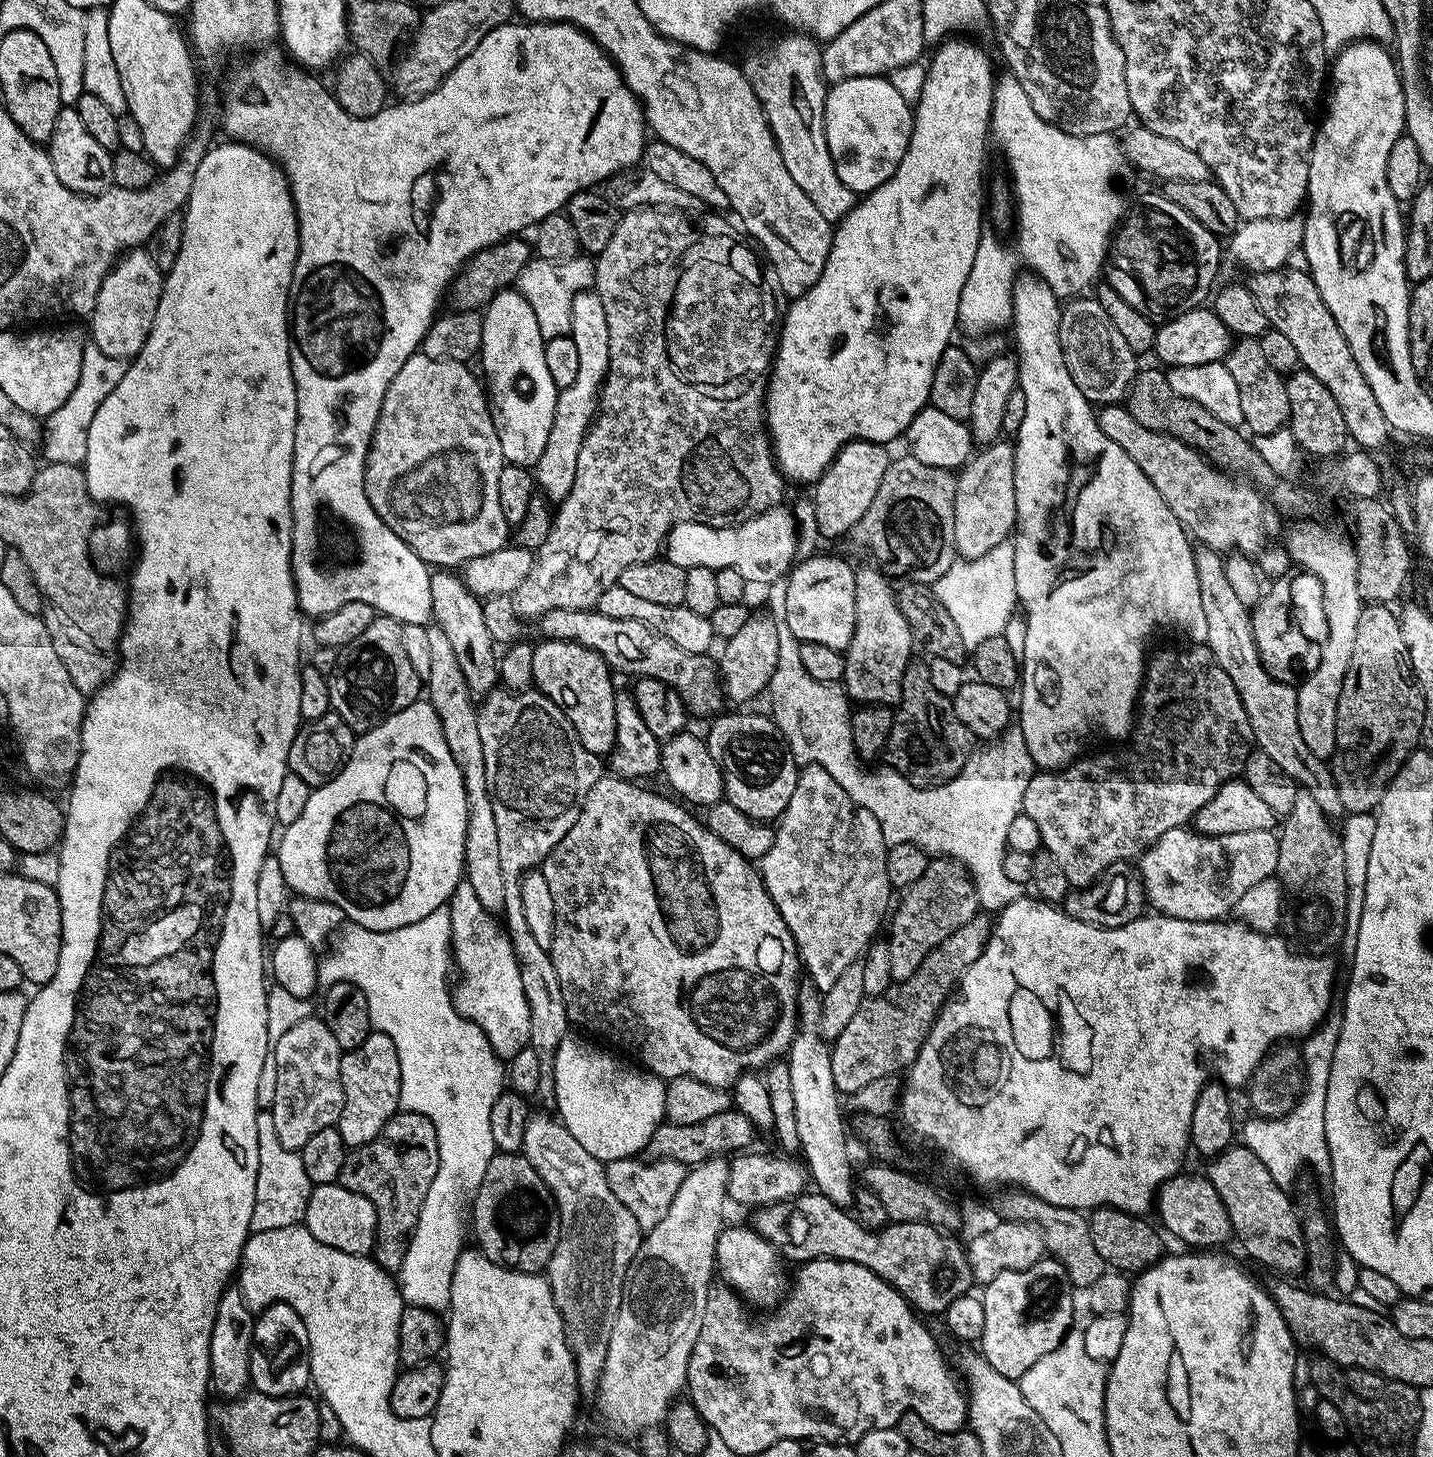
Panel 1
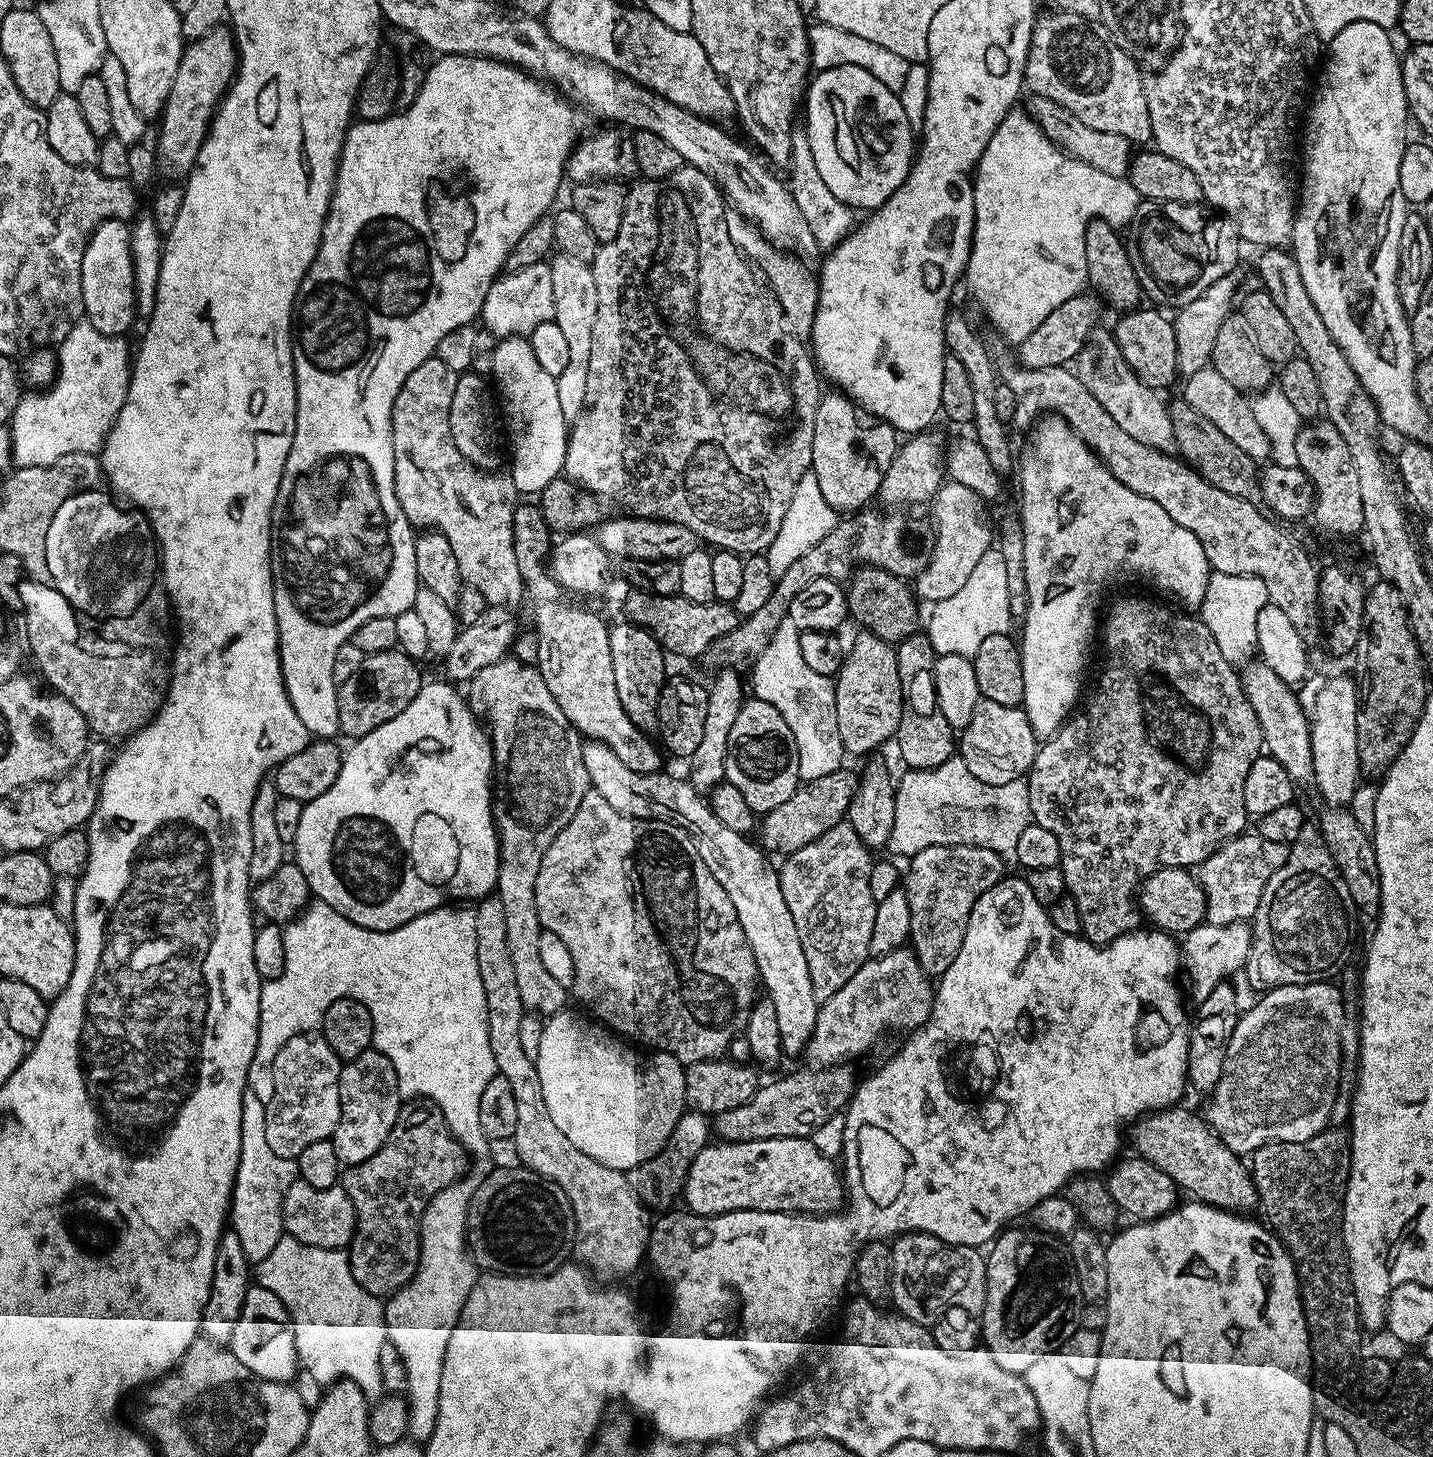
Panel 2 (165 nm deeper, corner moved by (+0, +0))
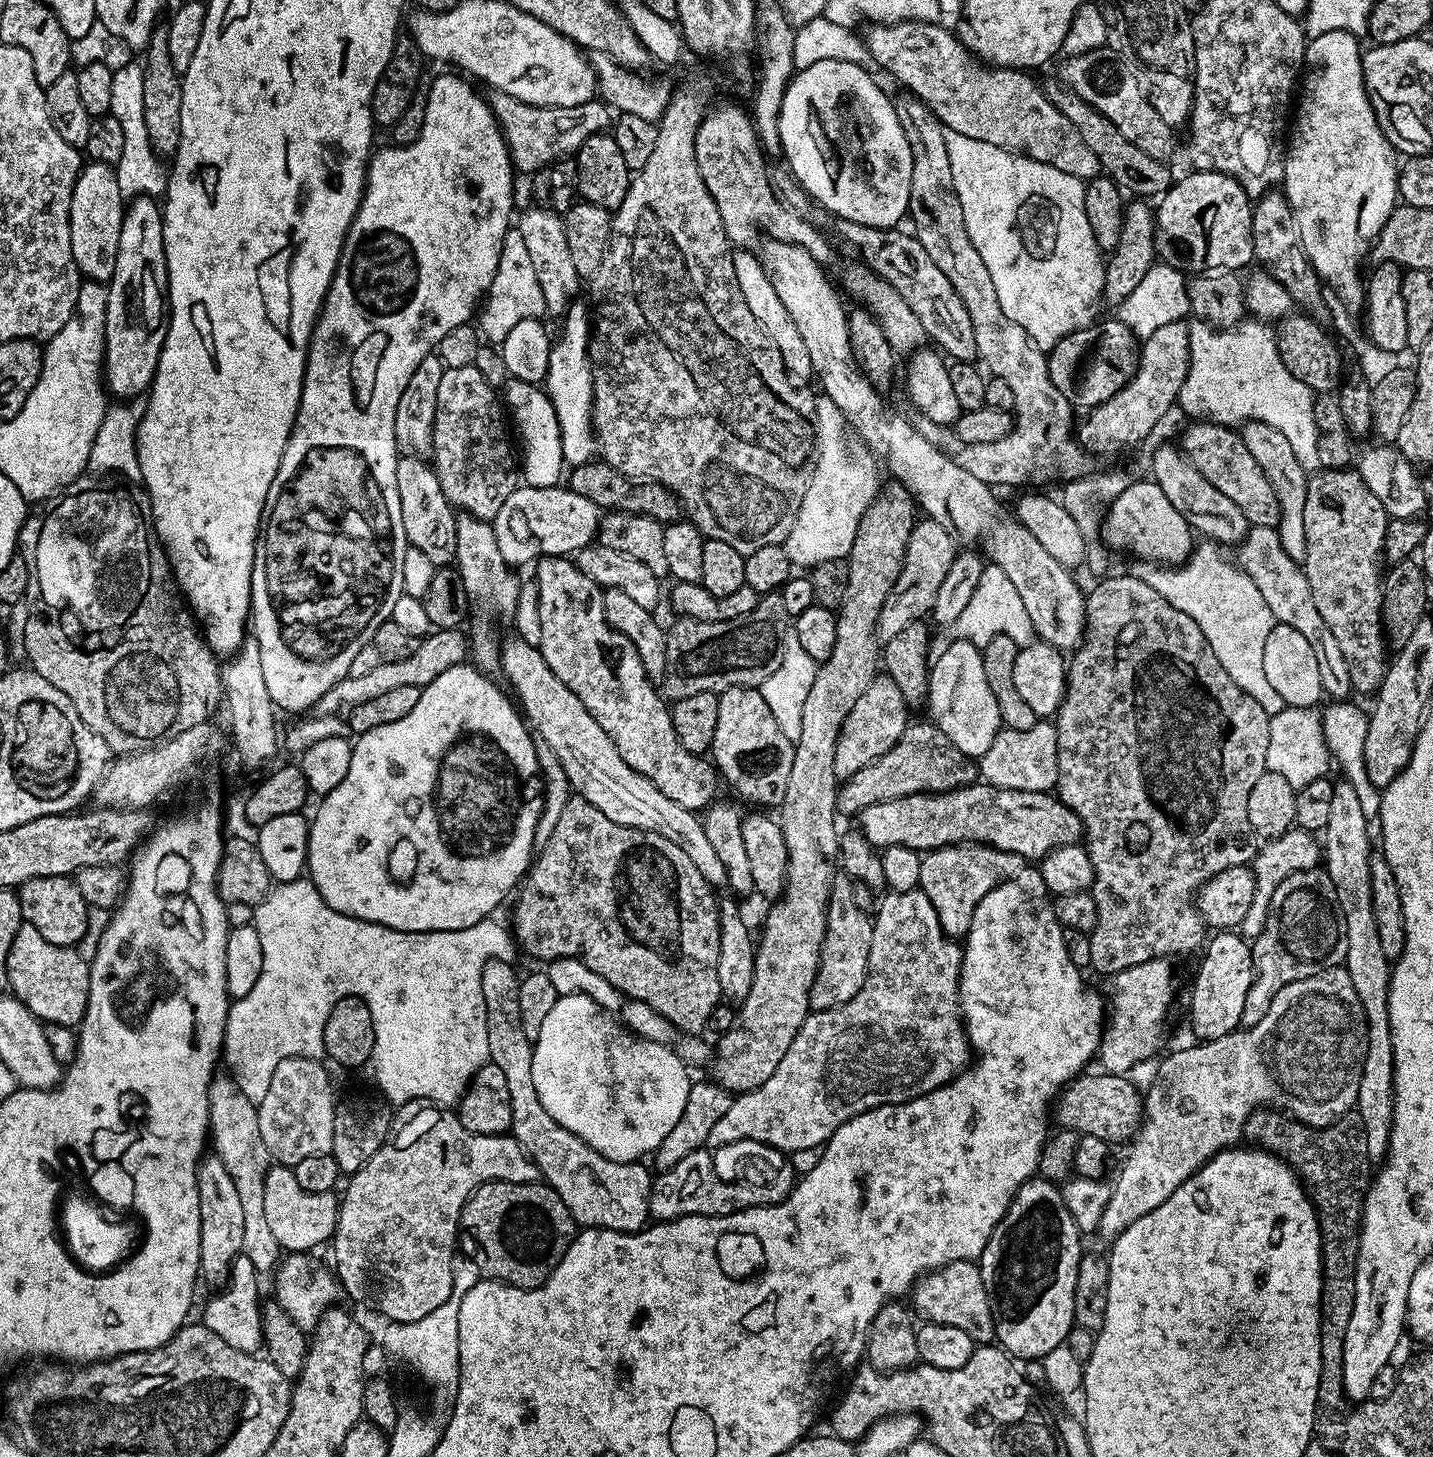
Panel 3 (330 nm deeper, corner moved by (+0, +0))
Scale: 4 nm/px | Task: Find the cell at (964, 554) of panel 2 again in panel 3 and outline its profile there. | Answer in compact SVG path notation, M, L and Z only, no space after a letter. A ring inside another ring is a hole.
M927 518L917 519L912 533L908 539L908 545L904 551L904 565L898 578L892 584L892 589L886 594L886 602L882 602L882 608L876 622L876 639L883 642L895 638L910 622L924 620L932 611L932 603L938 594L938 586L942 586L942 578L946 578L946 570L954 562L958 555L957 541L951 532L942 527L938 522Z

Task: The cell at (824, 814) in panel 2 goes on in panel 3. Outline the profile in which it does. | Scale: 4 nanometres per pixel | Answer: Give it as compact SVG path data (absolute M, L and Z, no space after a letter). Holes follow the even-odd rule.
M910 722L906 730L902 730L902 738L882 758L870 762L870 766L862 766L858 774L843 781L836 789L836 810L841 817L859 817L866 806L874 806L878 802L890 802L894 798L902 798L919 792L953 792L977 779L978 768L973 757L964 756L946 734L934 723L916 724Z

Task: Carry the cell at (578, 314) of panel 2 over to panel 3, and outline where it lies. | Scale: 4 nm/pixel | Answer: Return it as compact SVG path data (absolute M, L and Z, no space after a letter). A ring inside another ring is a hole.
M547 206L539 207L528 208L521 216L519 213L518 230L522 234L522 242L526 242L526 251L530 253L534 274L538 274L538 286L542 286L544 307L549 313L553 312L560 318L577 299L576 291L582 284L582 277L578 270L574 270L574 261L570 258L570 245L566 243L566 230L561 213L553 212Z

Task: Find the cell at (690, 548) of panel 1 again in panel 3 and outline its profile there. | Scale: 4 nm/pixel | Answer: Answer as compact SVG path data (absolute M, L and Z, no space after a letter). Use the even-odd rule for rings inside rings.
M518 486L502 502L502 510L490 521L494 530L494 538L498 538L498 550L502 550L502 558L509 566L516 564L531 565L537 558L546 556L568 556L585 548L597 539L602 510L590 498L582 498L582 494L574 494L567 486L557 486L555 488L530 488Z

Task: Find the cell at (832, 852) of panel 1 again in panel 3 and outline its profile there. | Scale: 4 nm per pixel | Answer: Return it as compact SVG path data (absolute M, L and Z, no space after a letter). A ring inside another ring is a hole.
M837 875L828 892L828 929L820 951L818 974L814 978L808 1003L809 1009L814 1012L825 1012L850 1002L854 994L862 990L864 980L868 976L873 921L868 914L858 910L851 896L852 883L847 876Z

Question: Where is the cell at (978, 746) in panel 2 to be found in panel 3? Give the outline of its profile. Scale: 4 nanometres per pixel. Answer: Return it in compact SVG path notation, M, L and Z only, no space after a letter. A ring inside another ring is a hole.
M1037 722L1030 730L1010 730L1001 727L990 742L990 750L979 757L978 772L983 783L1006 790L1030 790L1052 792L1056 787L1058 760L1056 758L1056 725L1052 722Z

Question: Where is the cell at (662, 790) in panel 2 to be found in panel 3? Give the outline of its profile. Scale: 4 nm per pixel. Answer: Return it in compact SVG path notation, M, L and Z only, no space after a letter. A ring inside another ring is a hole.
M519 638L511 639L505 639L500 650L502 676L516 687L515 699L523 715L531 722L535 733L540 734L539 739L554 750L562 770L566 770L571 791L598 806L598 810L602 810L610 822L657 832L662 834L662 838L676 841L682 850L686 850L690 862L698 866L698 874L702 874L708 884L723 885L726 879L722 861L706 839L706 830L702 830L700 825L701 817L689 808L678 806L678 802L670 802L670 798L666 798L666 794L662 794L654 782L630 770L630 766L622 762L622 754L614 750L614 742L610 742L606 730L602 730L602 726L590 718L590 710L578 702L578 694L574 694L574 690L564 685L558 679L558 674L546 666L546 658L542 658L539 647Z

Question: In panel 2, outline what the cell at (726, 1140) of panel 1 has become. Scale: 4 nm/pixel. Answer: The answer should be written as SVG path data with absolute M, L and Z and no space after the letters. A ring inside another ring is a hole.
M845 1062L835 1066L820 1066L816 1072L796 1072L793 1076L784 1076L773 1084L757 1087L756 1092L742 1106L734 1110L720 1112L714 1117L714 1132L724 1142L758 1142L766 1138L812 1138L823 1124L828 1124L836 1115L847 1109L856 1092L858 1076L852 1073L853 1065Z

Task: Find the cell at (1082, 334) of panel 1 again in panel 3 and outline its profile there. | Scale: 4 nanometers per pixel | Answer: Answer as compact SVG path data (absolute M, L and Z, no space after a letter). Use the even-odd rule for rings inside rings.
M1171 443L1162 445L1153 456L1150 472L1156 484L1162 486L1162 494L1170 498L1170 506L1174 506L1174 510L1178 510L1178 514L1182 514L1182 518L1186 518L1188 525L1199 535L1200 532L1204 535L1201 537L1222 546L1235 546L1248 535L1250 525L1246 514L1242 514L1242 510L1238 510L1236 503L1230 502L1222 490L1214 490L1214 486L1210 486L1210 482L1198 474L1196 467L1179 447Z

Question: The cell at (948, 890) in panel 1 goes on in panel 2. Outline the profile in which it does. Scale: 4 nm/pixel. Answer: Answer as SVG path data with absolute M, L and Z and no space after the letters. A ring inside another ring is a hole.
M934 845L911 857L909 864L912 865L908 868L906 891L910 902L910 947L916 953L916 961L922 970L929 977L939 978L950 962L958 958L958 950L962 950L962 938L966 938L966 926L976 897L1005 879L1006 863L993 849L978 845Z

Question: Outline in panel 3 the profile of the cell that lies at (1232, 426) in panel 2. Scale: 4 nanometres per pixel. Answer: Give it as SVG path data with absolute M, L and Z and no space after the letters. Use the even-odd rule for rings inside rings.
M1249 420L1239 429L1242 442L1246 442L1246 450L1254 457L1254 462L1262 466L1266 478L1270 478L1270 486L1274 486L1274 494L1278 498L1280 507L1280 521L1276 523L1276 532L1280 535L1282 550L1290 554L1294 561L1303 561L1306 554L1306 490L1310 479L1309 473L1304 471L1298 462L1294 450L1290 450L1290 442L1285 436L1274 430L1274 426L1266 426L1266 422Z

